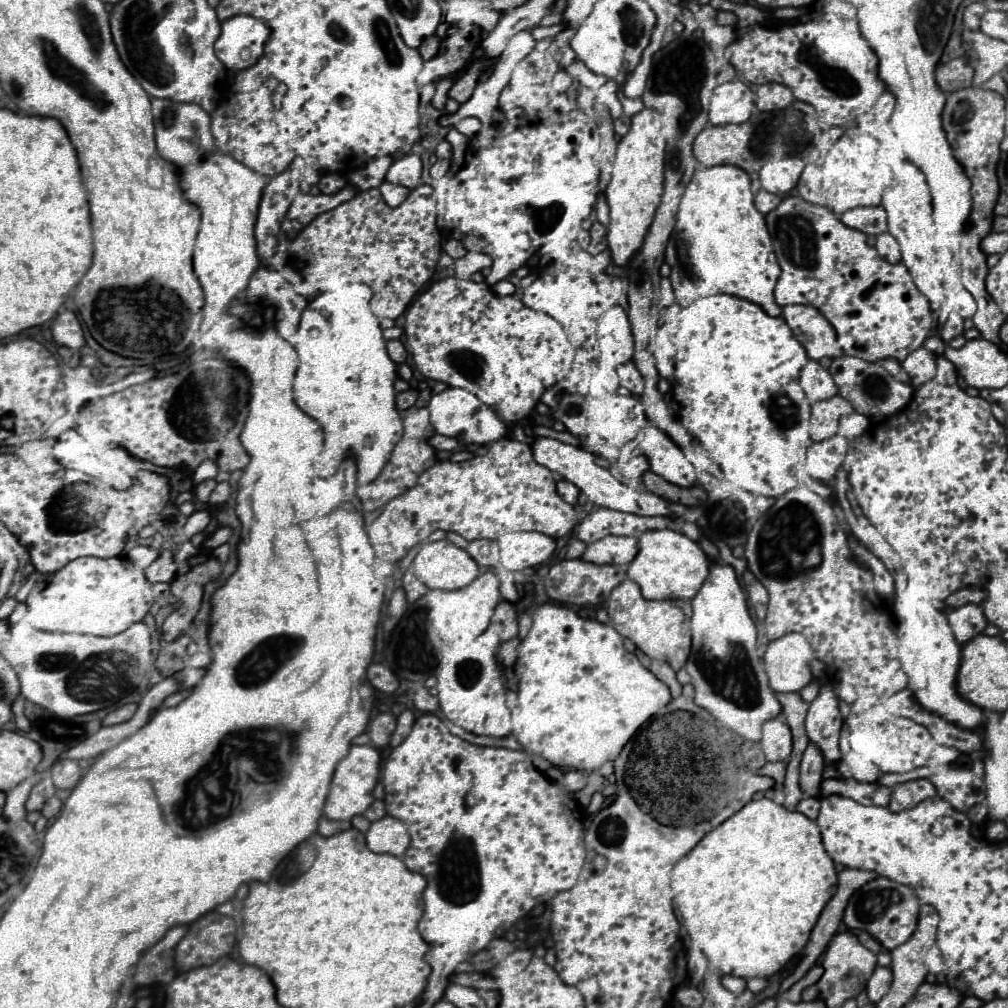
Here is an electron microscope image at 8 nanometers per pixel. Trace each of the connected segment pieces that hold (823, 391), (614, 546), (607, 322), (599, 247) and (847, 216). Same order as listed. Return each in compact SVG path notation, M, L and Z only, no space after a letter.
M809 360L803 366L799 384L805 390L805 396L811 404L837 396L837 386L835 386L829 370L821 368L819 362L815 362L815 360Z
M605 536L597 542L591 542L583 552L583 562L593 564L613 564L627 566L637 554L637 540L631 536Z
M623 308L609 310L599 326L599 344L607 364L621 366L633 358L633 334L631 324Z
M593 222L591 226L591 244L589 244L589 254L599 254L607 250L607 230L599 222Z
M881 206L875 208L853 208L841 216L841 222L853 230L861 230L869 236L887 232L887 218Z

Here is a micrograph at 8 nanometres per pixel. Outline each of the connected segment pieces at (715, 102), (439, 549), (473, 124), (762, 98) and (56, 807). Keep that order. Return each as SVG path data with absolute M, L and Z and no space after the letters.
M731 80L713 90L707 126L725 126L725 124L743 124L753 112L753 92L741 80Z
M449 540L425 544L415 560L413 572L427 588L459 590L479 576L477 562Z
M463 118L463 120L455 126L457 132L461 132L461 134L465 134L465 136L469 136L469 138L473 138L473 136L479 132L479 128L481 128L481 122L479 122L477 118Z
M763 84L757 90L757 108L763 112L769 110L783 110L793 102L793 94L787 86L783 84Z
M51 796L51 798L45 802L41 814L51 820L51 818L55 818L55 816L61 812L61 806L63 806L63 802L61 802L57 796Z

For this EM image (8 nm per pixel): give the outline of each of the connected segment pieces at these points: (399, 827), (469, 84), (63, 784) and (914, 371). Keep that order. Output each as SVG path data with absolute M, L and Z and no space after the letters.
M385 816L371 824L369 832L365 834L369 850L377 854L393 854L403 856L409 846L409 834L401 820L393 816Z
M483 58L475 60L473 66L467 70L467 74L461 76L461 78L455 82L455 86L449 90L449 96L451 96L453 100L457 100L459 104L465 104L465 102L471 98L471 94L473 94L473 90L475 90L475 86L477 86L477 78L479 78L481 70L483 70L487 64L491 64L491 62L493 62L493 60L483 60Z
M57 760L49 770L53 784L61 790L73 788L81 780L81 766L75 760Z
M919 348L919 350L915 350L913 354L909 354L903 360L903 368L911 378L911 384L917 388L917 386L921 386L921 384L925 384L925 382L929 382L933 378L935 358L933 358L933 354L929 350Z

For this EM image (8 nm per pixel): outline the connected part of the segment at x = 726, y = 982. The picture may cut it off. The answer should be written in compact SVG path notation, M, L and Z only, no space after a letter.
M721 976L721 984L733 994L741 994L745 990L745 980L737 976Z

